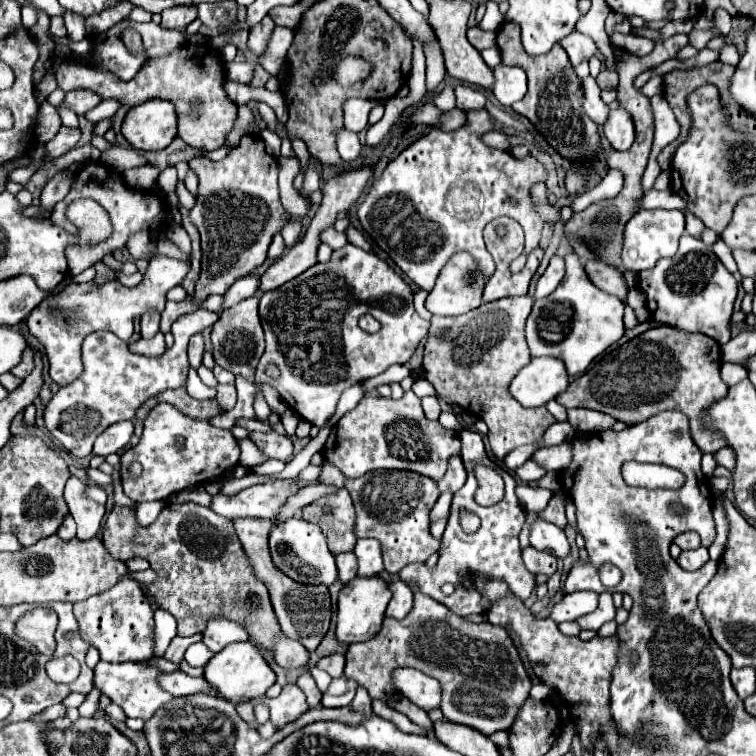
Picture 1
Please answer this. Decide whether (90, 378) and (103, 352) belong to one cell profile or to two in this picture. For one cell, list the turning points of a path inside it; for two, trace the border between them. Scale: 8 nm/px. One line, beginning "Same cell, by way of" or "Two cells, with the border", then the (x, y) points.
Same cell, by way of (92, 363)

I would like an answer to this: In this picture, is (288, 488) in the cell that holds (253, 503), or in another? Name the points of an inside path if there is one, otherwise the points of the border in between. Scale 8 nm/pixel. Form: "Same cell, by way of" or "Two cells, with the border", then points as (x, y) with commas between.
Same cell, by way of (257, 497)

